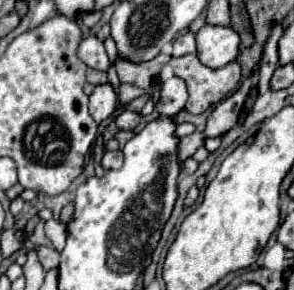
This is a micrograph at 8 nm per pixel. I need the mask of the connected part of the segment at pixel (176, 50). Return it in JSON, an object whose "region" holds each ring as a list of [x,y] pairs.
{"region":[[[191,31],[181,35],[173,43],[173,55],[187,55],[187,53],[195,53],[195,33],[191,33]]]}

